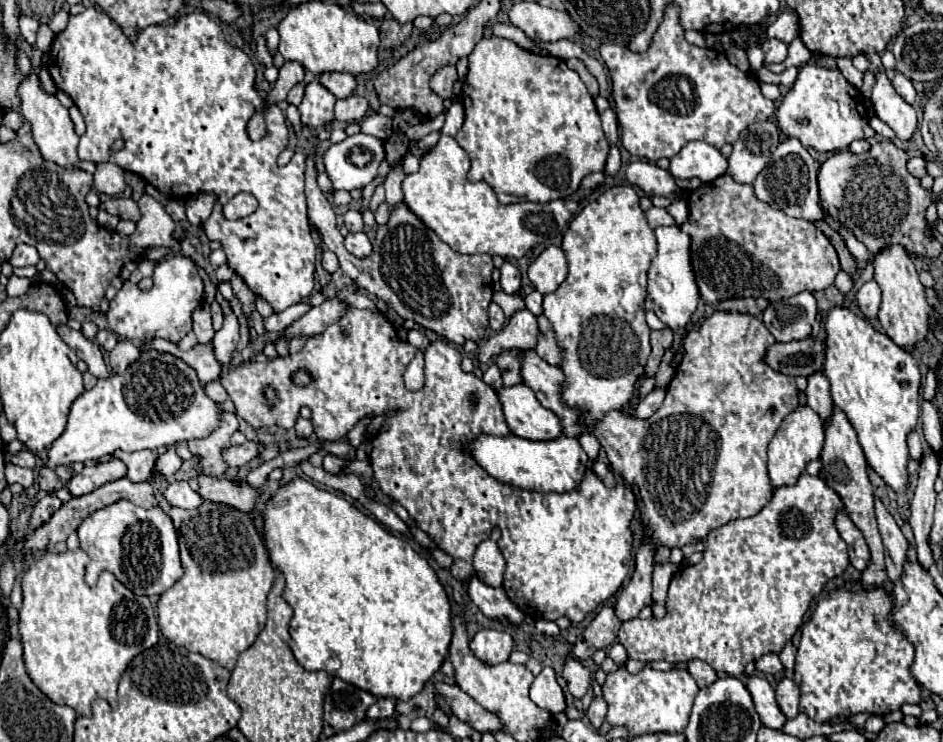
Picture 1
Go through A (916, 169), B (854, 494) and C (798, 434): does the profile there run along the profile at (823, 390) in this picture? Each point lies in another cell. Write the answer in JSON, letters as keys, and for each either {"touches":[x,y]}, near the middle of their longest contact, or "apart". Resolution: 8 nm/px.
{"A":"apart","B":{"touches":[830,416]},"C":{"touches":[816,413]}}

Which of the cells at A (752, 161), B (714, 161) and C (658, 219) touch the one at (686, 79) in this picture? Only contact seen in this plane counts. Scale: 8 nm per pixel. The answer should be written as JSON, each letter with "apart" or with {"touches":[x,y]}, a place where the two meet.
{"A":{"touches":[746,128]},"B":{"touches":[696,140]},"C":"apart"}

